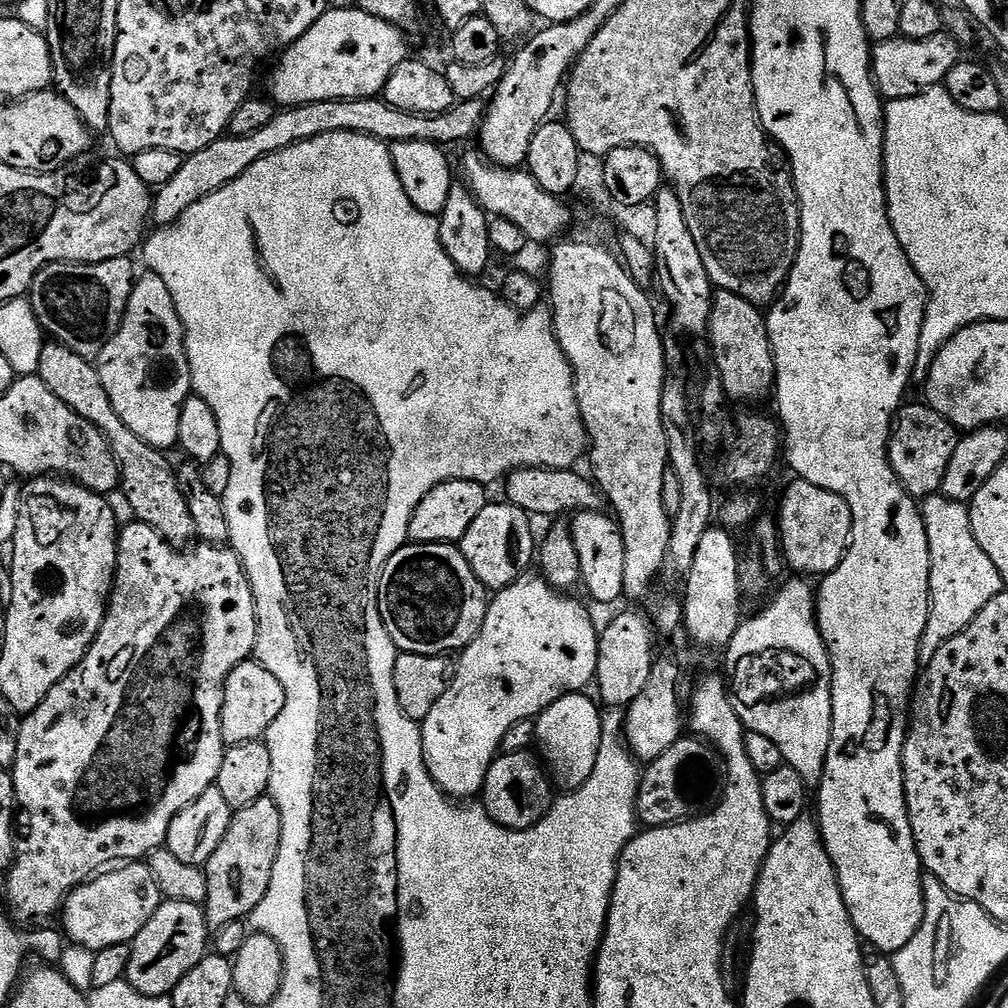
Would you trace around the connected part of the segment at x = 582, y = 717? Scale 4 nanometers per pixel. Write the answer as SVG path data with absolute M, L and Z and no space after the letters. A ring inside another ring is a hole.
M571 692L569 696L558 698L558 702L546 706L546 710L535 719L534 744L537 749L540 747L539 755L557 789L581 788L586 778L594 774L594 762L598 762L602 742L602 708L593 697L592 700L584 692Z

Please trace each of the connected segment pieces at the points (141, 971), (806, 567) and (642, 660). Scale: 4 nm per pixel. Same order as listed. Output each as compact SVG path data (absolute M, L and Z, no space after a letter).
M164 900L158 910L142 926L142 930L131 941L132 953L126 979L129 984L147 996L171 997L174 986L202 962L204 956L209 955L208 932L210 925L205 909L198 904Z
M796 478L784 492L778 515L778 535L783 559L793 568L793 573L805 577L823 578L834 571L848 553L852 539L852 511L838 494L822 490L810 482Z
M624 612L614 617L605 628L603 625L599 633L598 666L594 681L594 688L600 691L598 700L601 705L612 710L624 710L634 702L634 698L638 698L638 694L642 694L654 663L652 632L654 628L649 617L647 620L640 612Z

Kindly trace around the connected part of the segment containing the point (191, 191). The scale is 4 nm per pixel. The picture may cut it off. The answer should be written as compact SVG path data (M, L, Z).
M362 98L361 100L327 100L326 102L310 102L297 108L286 108L277 111L270 123L262 126L255 134L233 136L225 134L220 139L210 142L206 150L198 150L193 156L181 163L178 174L170 178L155 193L152 202L151 223L156 228L165 228L174 224L194 206L194 202L202 202L210 194L222 190L234 178L246 174L254 162L274 154L278 150L286 150L298 142L306 142L310 138L318 138L322 134L335 132L353 132L382 140L387 145L394 142L430 142L441 146L460 144L477 135L480 124L484 120L486 104L483 99L462 100L453 104L450 110L442 114L410 114L406 110L394 110L382 98Z

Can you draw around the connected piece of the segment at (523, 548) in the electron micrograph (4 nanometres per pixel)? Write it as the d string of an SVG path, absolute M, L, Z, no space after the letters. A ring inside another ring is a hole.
M489 502L470 522L470 530L458 541L461 554L470 562L470 570L489 590L499 590L510 586L533 567L538 552L537 537L532 537L532 524L529 513L507 502ZM529 520L529 521L528 521Z

